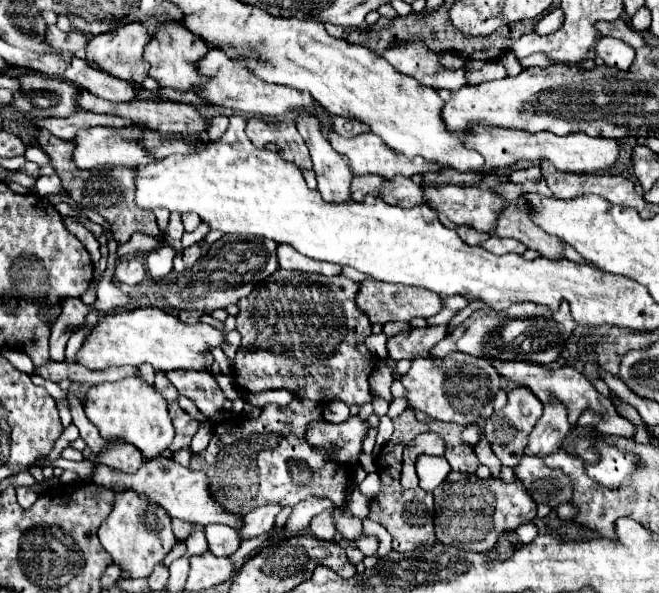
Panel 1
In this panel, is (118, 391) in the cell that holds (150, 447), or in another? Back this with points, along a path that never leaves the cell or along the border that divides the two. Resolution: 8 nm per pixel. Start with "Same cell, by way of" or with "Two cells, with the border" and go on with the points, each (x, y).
Same cell, by way of (142, 415)

